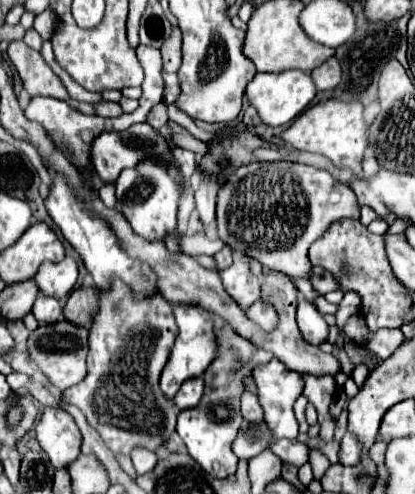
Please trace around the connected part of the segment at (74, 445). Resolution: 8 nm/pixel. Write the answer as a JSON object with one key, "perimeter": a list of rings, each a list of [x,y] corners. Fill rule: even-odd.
{"perimeter":[[[44,409],[36,423],[36,439],[56,469],[68,467],[80,455],[82,435],[72,415],[62,409]]]}

